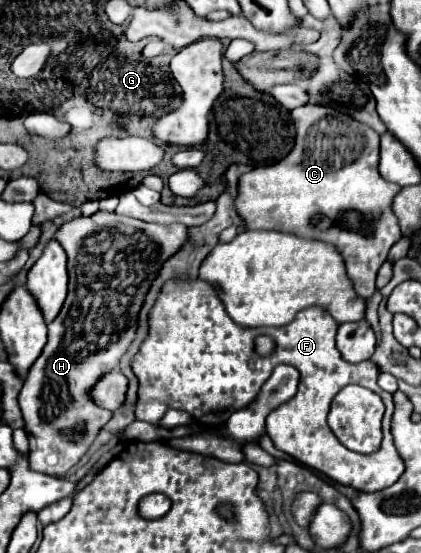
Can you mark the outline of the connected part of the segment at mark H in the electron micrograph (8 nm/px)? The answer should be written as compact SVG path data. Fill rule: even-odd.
M96 211L90 217L76 217L56 231L54 237L68 255L68 297L58 317L52 323L48 323L48 343L42 355L30 367L18 397L26 423L24 429L30 441L28 459L34 471L52 477L66 475L88 451L100 427L110 421L112 411L104 411L96 407L92 401L88 401L88 385L100 379L106 371L112 371L118 365L120 357L126 353L128 345L136 335L136 315L150 289L150 283L158 275L160 263L174 255L176 247L184 243L184 231L186 227L182 223L158 225L108 211Z

